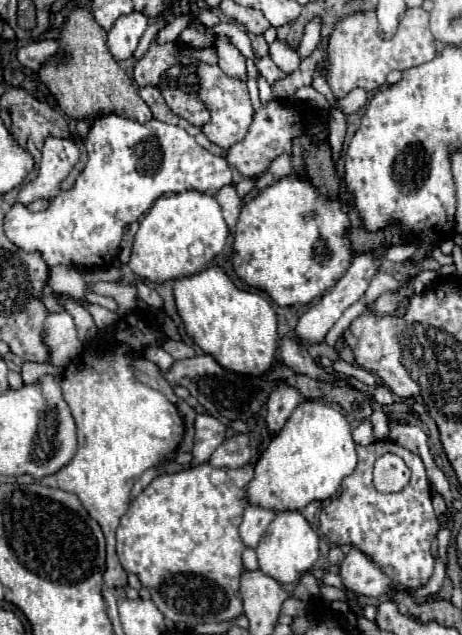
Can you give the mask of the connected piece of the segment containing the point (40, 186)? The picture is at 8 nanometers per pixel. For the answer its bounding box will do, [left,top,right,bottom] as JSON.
[17,137,80,205]

